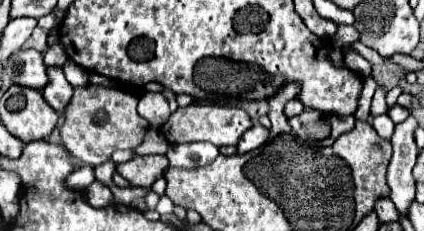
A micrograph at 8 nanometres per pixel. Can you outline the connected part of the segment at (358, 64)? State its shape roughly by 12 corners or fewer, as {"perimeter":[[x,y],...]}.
{"perimeter":[[350,48],[342,49],[345,65],[365,77],[371,64]]}

